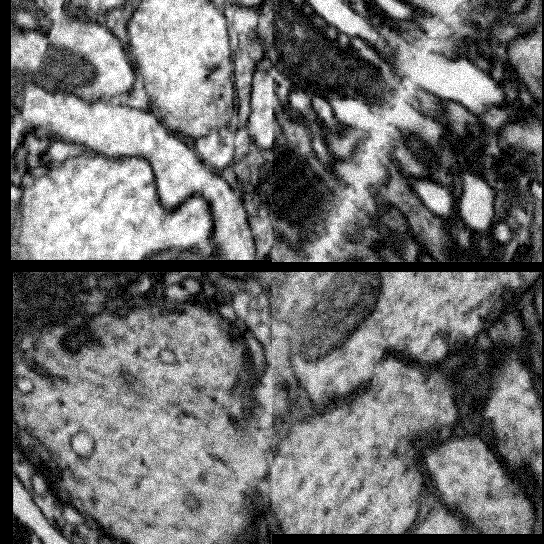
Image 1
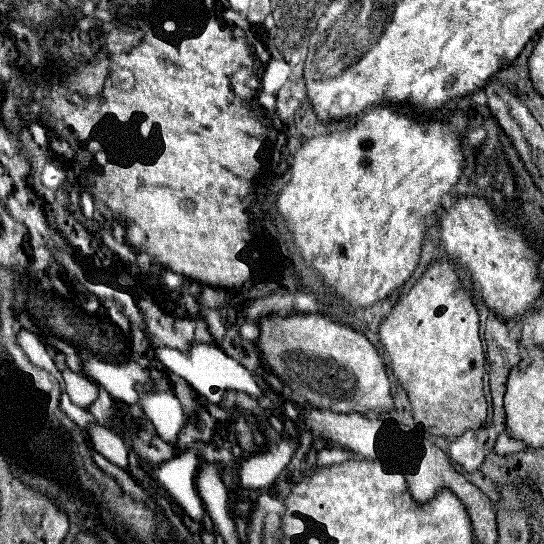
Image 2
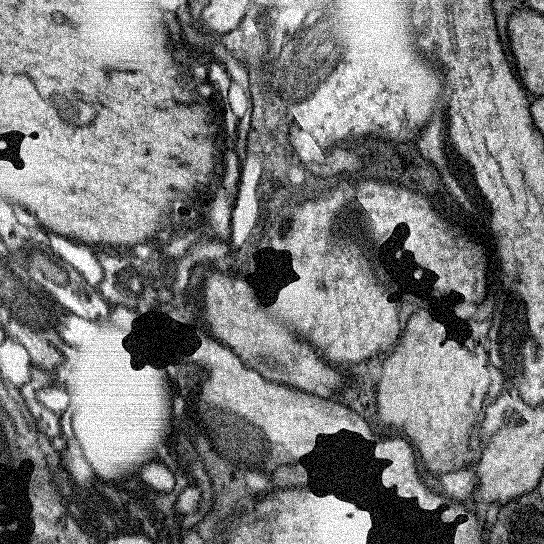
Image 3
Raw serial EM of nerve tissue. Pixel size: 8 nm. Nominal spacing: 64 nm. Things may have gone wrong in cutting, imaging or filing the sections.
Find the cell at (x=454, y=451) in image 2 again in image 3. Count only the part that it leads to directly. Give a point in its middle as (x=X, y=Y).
(x=459, y=486)

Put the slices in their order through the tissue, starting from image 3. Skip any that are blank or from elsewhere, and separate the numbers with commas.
3, 1, 2

